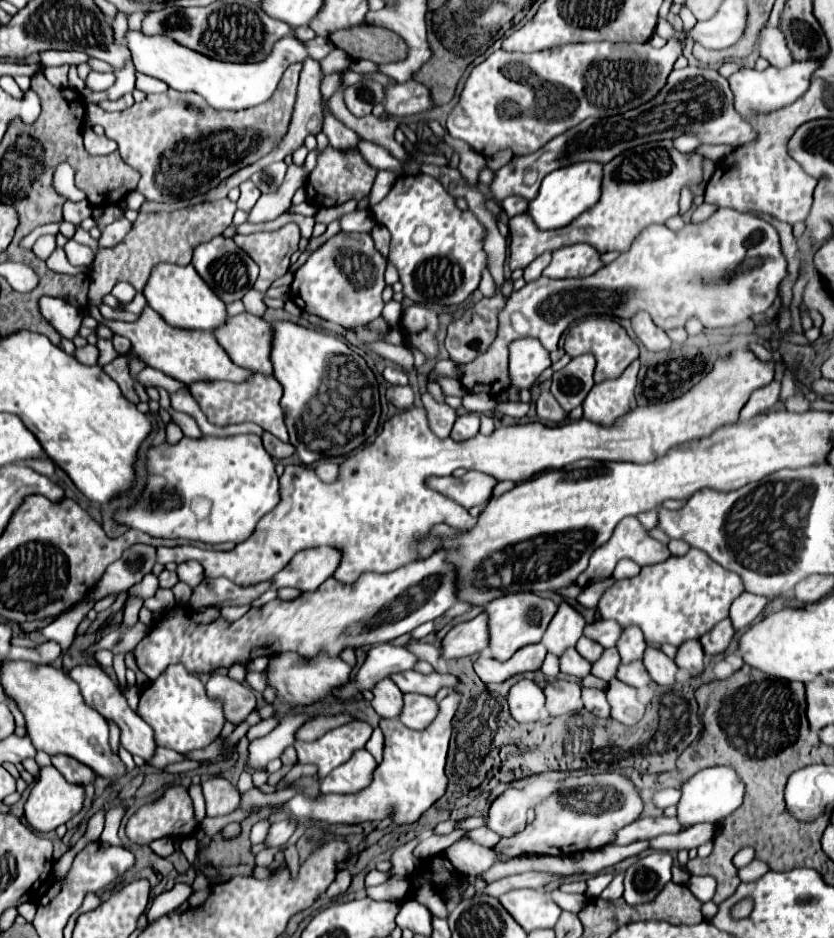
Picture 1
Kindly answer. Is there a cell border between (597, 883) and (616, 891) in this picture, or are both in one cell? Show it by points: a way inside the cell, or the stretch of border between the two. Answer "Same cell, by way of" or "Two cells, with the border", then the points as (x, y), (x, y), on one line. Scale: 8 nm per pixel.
Two cells, with the border (601, 896), (601, 893), (607, 888), (607, 885), (609, 885), (609, 883), (613, 881), (617, 873)

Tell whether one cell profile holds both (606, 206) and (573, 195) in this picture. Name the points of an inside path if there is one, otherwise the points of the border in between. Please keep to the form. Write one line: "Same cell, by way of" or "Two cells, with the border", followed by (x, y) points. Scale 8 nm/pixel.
Two cells, with the border (554, 230), (566, 227), (597, 203), (602, 191), (604, 164)

